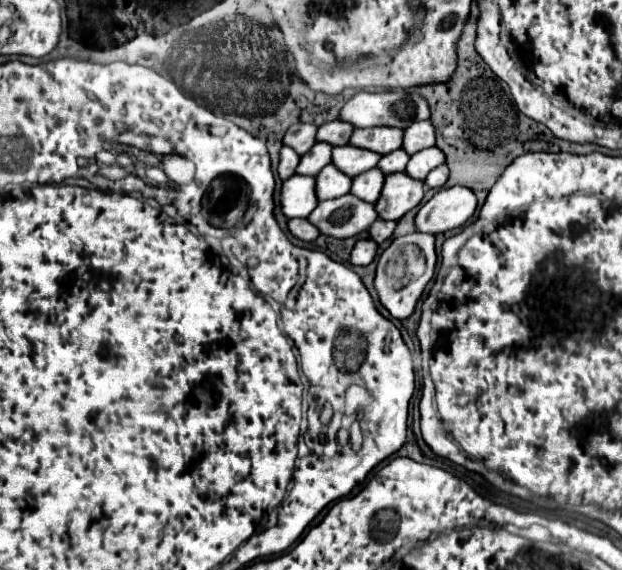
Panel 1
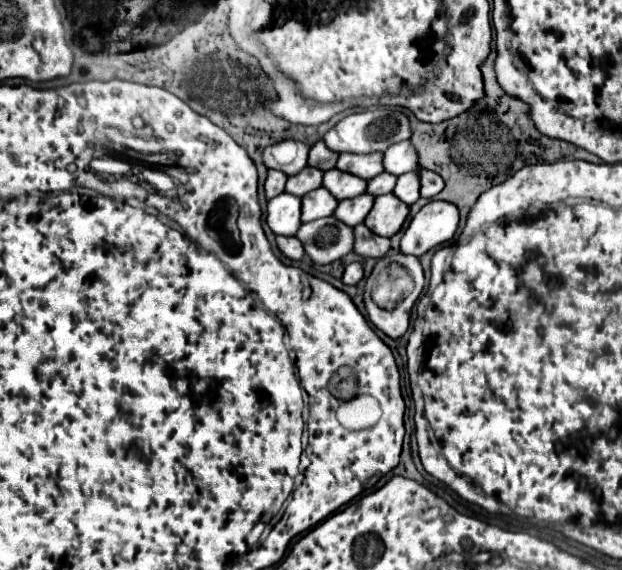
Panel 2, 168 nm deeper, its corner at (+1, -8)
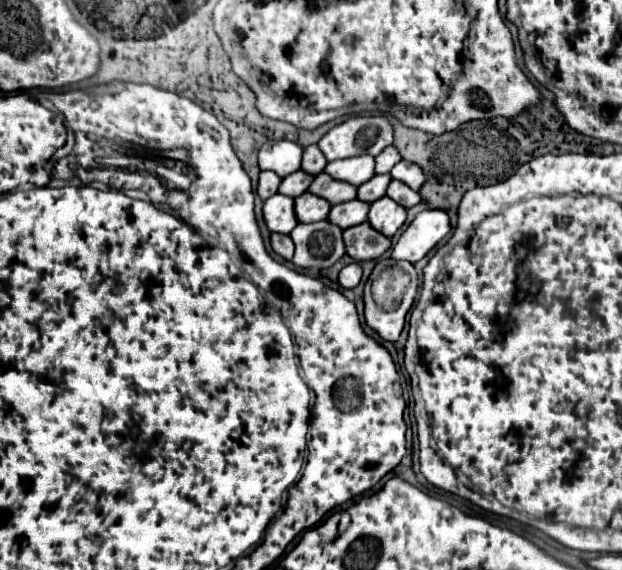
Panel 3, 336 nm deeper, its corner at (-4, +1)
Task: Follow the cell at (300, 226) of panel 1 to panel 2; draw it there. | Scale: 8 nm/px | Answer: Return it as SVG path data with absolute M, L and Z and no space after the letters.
M280 235L280 237L276 237L276 241L278 241L280 251L286 257L290 257L290 259L302 259L304 257L304 247L296 237L282 237Z

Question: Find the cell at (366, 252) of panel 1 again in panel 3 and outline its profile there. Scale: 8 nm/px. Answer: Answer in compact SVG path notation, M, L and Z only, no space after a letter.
M357 262L345 266L345 268L339 272L339 278L337 278L337 282L339 282L343 288L347 288L347 290L355 288L355 286L359 284L359 280L361 280L361 266L359 266Z

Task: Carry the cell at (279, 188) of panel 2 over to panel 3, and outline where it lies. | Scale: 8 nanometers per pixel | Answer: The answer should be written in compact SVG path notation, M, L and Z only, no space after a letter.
M261 172L259 174L259 184L257 184L257 194L261 200L267 200L271 198L273 194L277 194L277 188L279 188L279 182L281 178L277 178L275 172Z

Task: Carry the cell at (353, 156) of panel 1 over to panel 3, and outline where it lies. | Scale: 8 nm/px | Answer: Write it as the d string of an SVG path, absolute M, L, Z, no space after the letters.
M321 172L313 178L313 184L309 186L307 192L317 194L319 198L325 198L331 206L357 198L357 188L355 186L351 186L347 182L337 182L331 176L327 176L325 172Z

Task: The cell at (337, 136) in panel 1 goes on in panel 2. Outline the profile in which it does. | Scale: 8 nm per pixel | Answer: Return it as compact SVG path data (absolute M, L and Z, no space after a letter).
M320 139L320 141L314 143L312 149L310 149L308 165L318 167L318 169L322 169L322 171L328 171L328 169L336 167L336 159L338 159L336 151L328 151L328 147L324 147L324 141Z

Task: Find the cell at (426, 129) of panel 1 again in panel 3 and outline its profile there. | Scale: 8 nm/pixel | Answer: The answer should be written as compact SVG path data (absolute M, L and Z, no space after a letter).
M387 146L377 158L375 158L375 172L377 174L389 174L389 170L401 160L395 146Z

